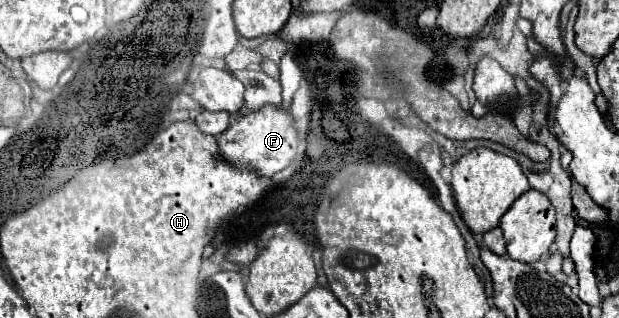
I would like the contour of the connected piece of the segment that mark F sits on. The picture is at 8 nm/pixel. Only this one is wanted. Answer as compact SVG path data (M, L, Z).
M267 105L233 121L229 129L225 129L225 133L217 135L217 145L221 159L225 159L225 163L233 165L235 169L249 169L255 171L259 177L273 177L277 171L285 169L297 155L299 135L293 129L291 113Z

